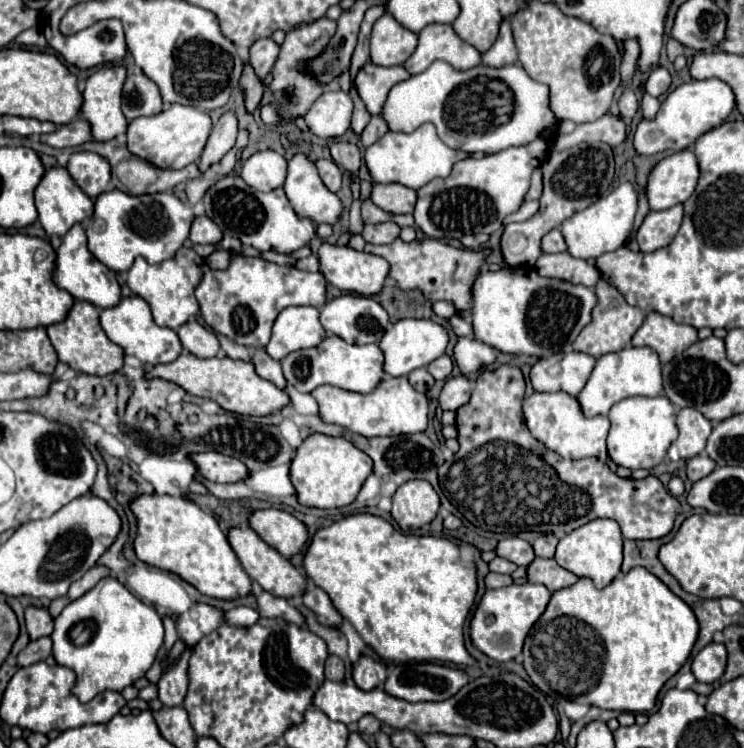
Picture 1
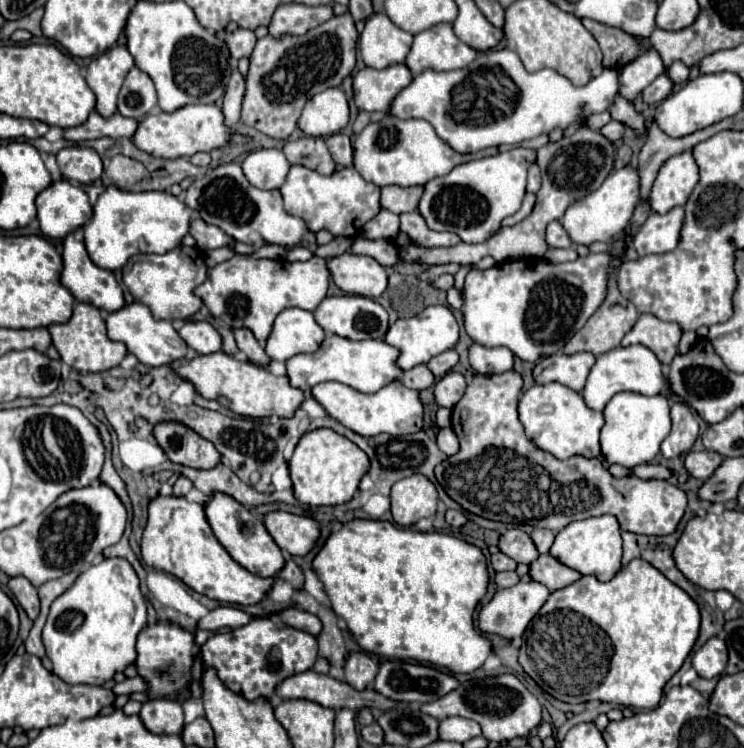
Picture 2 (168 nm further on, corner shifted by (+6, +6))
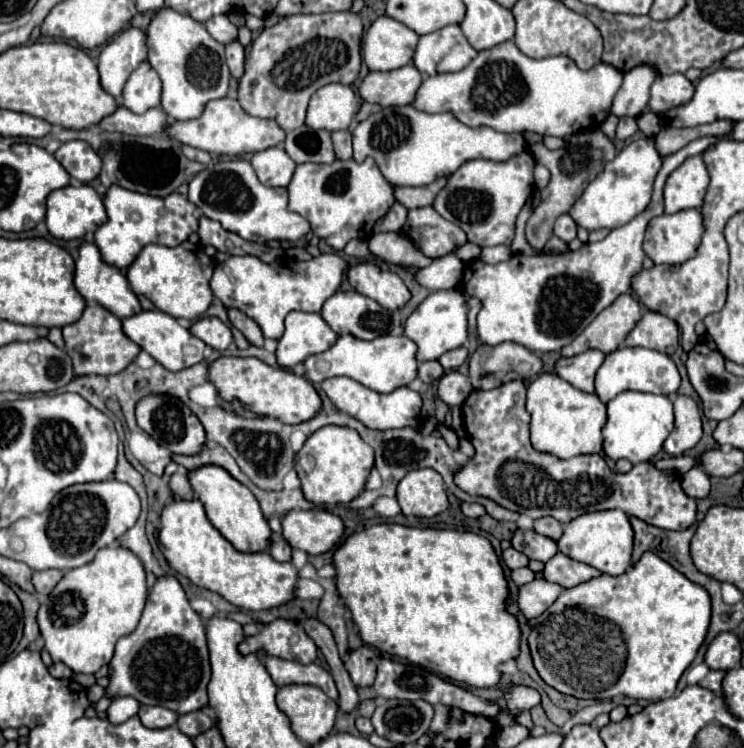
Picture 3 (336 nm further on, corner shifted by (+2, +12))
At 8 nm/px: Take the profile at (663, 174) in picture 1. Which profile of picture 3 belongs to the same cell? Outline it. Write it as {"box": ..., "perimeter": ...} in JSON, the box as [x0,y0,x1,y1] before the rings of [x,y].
{"box":[663,156,709,214],"perimeter":[[[701,156],[687,158],[679,168],[675,168],[663,190],[665,214],[673,214],[685,208],[701,208],[703,196],[709,184],[709,174]]]}

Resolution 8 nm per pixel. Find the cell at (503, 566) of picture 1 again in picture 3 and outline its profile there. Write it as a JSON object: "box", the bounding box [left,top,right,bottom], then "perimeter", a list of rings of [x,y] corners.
{"box":[503,548,529,570],"perimeter":[[[507,548],[503,550],[503,562],[513,570],[513,568],[521,568],[521,566],[527,566],[529,558],[521,552],[517,552],[515,548]]]}

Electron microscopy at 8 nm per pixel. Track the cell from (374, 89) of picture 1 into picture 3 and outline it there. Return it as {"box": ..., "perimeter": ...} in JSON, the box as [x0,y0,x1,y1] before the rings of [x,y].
{"box":[359,64,421,106],"perimeter":[[[413,64],[389,72],[369,72],[359,86],[359,96],[379,106],[405,106],[413,102],[421,82],[421,72]]]}

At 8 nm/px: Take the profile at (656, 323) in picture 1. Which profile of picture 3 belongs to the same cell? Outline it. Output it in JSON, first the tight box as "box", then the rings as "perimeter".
{"box":[625,312,679,356],"perimeter":[[[645,312],[625,338],[625,346],[643,346],[671,356],[679,346],[679,326],[663,314]]]}

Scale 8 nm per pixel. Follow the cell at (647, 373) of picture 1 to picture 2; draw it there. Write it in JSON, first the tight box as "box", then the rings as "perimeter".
{"box":[583,344,665,410],"perimeter":[[[641,344],[627,346],[627,348],[619,346],[611,352],[597,356],[597,362],[591,368],[591,374],[589,374],[585,390],[583,390],[583,398],[589,408],[603,410],[605,404],[617,392],[637,392],[637,394],[645,394],[645,396],[657,396],[657,394],[661,394],[663,386],[665,386],[665,378],[661,372],[661,364],[649,348],[645,348]]]}

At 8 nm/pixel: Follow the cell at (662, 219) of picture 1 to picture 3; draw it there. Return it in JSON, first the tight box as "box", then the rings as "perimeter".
{"box":[643,210,703,264],"perimeter":[[[699,210],[661,214],[647,226],[643,250],[655,264],[679,264],[695,256],[703,234]]]}

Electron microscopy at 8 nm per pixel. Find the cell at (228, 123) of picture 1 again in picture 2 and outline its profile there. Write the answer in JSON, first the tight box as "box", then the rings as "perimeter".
{"box":[223,68,245,126],"perimeter":[[[233,68],[231,80],[225,90],[225,98],[223,98],[223,114],[225,114],[225,122],[229,122],[229,126],[233,126],[239,120],[243,94],[245,94],[245,80],[239,74],[239,70]]]}

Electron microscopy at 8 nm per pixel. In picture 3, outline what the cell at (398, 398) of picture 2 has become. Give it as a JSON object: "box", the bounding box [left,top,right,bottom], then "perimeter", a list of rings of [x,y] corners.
{"box":[321,378,423,430],"perimeter":[[[327,378],[321,382],[321,390],[327,394],[327,398],[345,414],[357,418],[359,422],[363,422],[367,428],[373,430],[389,430],[389,428],[405,428],[405,426],[417,426],[421,422],[421,406],[423,400],[419,396],[419,392],[401,386],[389,394],[379,394],[373,392],[369,388],[365,388],[363,384],[355,382],[353,378]]]}

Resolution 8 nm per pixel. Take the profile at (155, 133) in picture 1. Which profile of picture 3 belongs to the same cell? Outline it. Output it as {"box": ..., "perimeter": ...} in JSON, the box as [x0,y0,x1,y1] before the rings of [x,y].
{"box":[165,96,285,156],"perimeter":[[[225,96],[221,100],[211,100],[199,118],[171,122],[169,128],[165,128],[165,132],[169,138],[173,138],[185,146],[193,146],[193,148],[207,150],[207,152],[217,152],[221,156],[259,152],[259,150],[279,144],[285,138],[285,132],[273,120],[263,120],[263,118],[245,114],[243,108],[237,104],[237,100],[229,98],[229,96]]]}

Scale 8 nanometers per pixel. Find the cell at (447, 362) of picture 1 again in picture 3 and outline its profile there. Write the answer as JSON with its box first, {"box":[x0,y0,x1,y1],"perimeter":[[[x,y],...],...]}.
{"box":[439,346,469,372],"perimeter":[[[459,346],[459,348],[455,348],[455,350],[445,352],[445,354],[439,358],[439,364],[445,368],[445,372],[457,370],[457,368],[465,362],[467,354],[469,354],[469,352],[467,352],[467,348],[465,348],[465,346]]]}

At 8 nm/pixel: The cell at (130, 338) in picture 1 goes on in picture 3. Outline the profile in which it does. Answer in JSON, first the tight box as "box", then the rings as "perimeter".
{"box":[123,310,205,372],"perimeter":[[[141,310],[139,314],[133,314],[129,318],[123,318],[123,332],[139,344],[147,354],[151,354],[161,366],[165,366],[171,372],[177,372],[181,368],[193,366],[203,360],[205,342],[195,338],[187,328],[183,328],[177,318],[161,312],[161,310]]]}

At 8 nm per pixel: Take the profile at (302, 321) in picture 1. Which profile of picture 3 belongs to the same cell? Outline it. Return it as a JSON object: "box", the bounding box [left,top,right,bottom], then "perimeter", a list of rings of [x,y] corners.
{"box":[277,310,337,368],"perimeter":[[[293,310],[285,318],[285,332],[277,342],[277,362],[283,368],[301,364],[307,356],[325,352],[337,340],[337,334],[317,312]]]}

